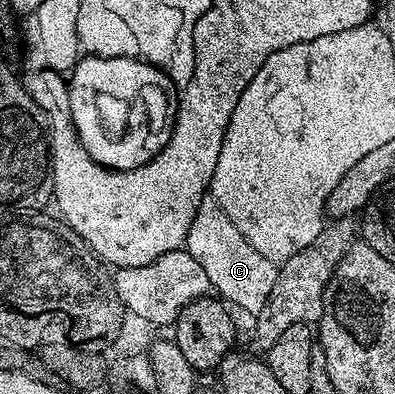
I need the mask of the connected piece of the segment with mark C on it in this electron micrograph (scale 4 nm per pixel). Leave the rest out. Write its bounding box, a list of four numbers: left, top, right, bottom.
[185,198,279,314]

